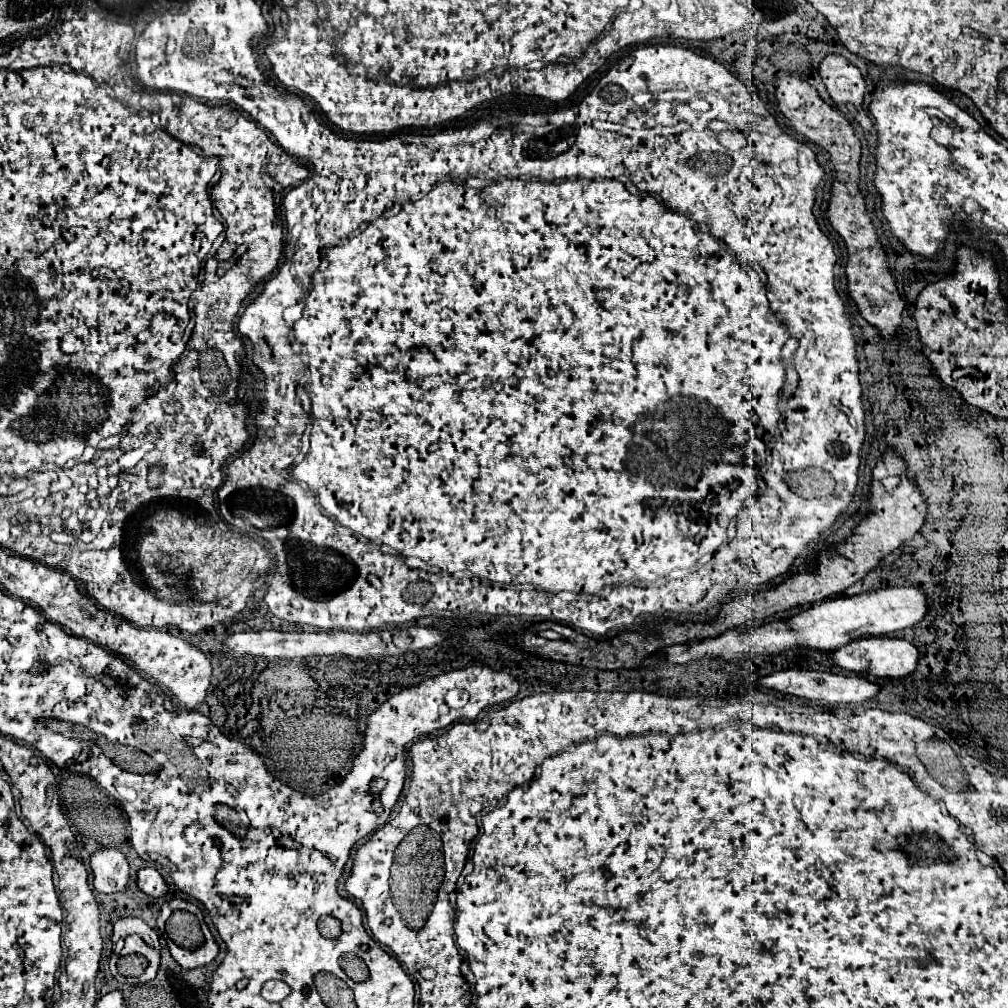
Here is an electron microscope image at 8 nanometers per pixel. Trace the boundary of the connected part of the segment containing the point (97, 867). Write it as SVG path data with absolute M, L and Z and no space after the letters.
M102 849L90 857L94 873L94 889L98 893L120 893L130 879L130 867L126 857L118 849Z

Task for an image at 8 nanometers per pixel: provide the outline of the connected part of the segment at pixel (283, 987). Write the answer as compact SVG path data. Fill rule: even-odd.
M266 981L264 985L262 985L262 991L260 991L260 995L266 999L266 1001L282 1001L286 995L290 993L290 987L286 985L286 983L282 983L282 981Z

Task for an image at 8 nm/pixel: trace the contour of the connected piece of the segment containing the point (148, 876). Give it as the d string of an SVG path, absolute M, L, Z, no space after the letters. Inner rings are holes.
M146 867L146 869L140 869L138 871L138 887L150 895L150 897L166 897L168 895L168 885L166 881L162 879L162 875L152 869L152 867Z

